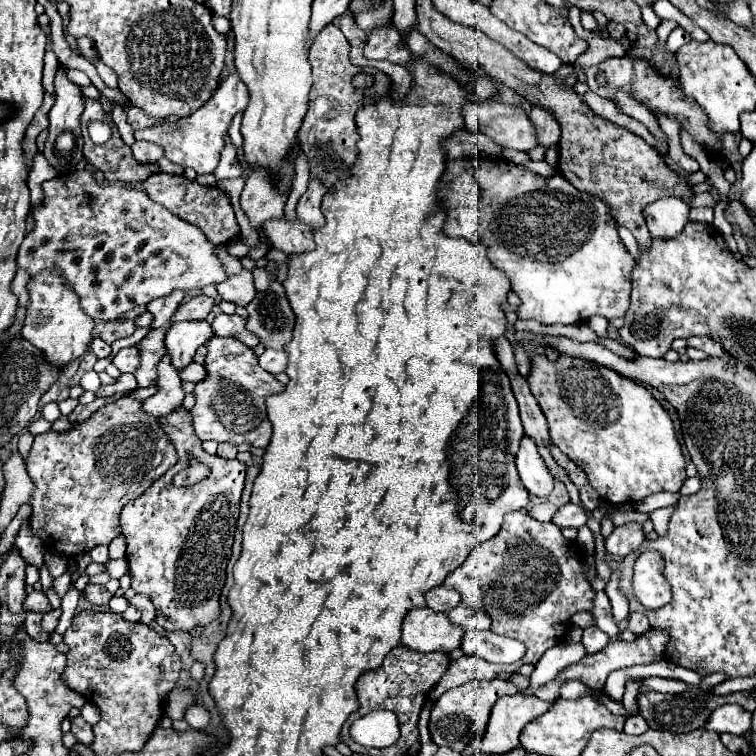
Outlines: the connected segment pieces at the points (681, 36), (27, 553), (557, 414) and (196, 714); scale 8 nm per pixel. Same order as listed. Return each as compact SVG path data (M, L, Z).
M677 26L671 31L671 35L669 35L669 39L667 39L667 49L669 49L671 53L675 53L677 49L687 44L689 41L691 41L691 37L687 35L687 31Z
M29 523L21 525L17 539L15 539L15 547L19 547L23 557L27 559L27 564L35 565L37 568L43 565L46 549L43 547L43 541L37 535L33 535Z
M535 355L527 383L547 419L553 443L587 473L603 501L623 505L659 491L681 489L685 457L673 421L643 385L571 355L559 355L557 361Z
M193 705L193 707L187 711L185 721L187 721L189 725L193 725L194 729L202 730L208 725L210 716L201 705Z

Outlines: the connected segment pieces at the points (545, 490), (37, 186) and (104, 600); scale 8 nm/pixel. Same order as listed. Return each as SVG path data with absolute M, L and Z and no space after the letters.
M523 437L519 443L519 451L515 455L515 465L519 471L519 477L525 485L525 489L537 497L547 497L553 489L553 477L543 461L543 457L539 455L537 445L533 443L533 439Z
M37 153L35 155L35 161L33 161L33 169L29 173L29 179L27 179L27 185L29 185L29 191L31 191L31 207L37 207L43 199L43 191L41 191L41 183L49 181L49 179L55 179L57 177L57 171L51 169L51 165L47 163L47 159Z
M91 583L85 587L83 595L85 595L85 599L87 599L89 603L93 603L93 605L107 605L109 599L113 597L105 587L101 587L101 585L91 585Z

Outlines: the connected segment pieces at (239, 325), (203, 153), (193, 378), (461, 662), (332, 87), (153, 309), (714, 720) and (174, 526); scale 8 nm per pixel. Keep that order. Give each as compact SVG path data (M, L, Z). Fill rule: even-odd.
M219 313L215 317L215 321L213 321L211 327L213 327L213 335L217 335L217 337L233 337L233 339L239 339L245 345L249 345L251 349L255 345L259 345L259 339L245 329L245 319L239 317L239 315Z
M233 71L221 81L221 87L211 95L211 99L199 111L195 111L189 117L179 119L177 123L163 123L157 127L135 131L135 139L145 139L145 141L161 145L165 149L165 157L171 163L177 163L181 167L191 167L199 175L213 173L219 163L219 155L225 145L225 135L231 125L231 119L235 113L245 111L247 105L249 105L249 91L239 79L237 71Z
M191 363L191 367L185 367L185 369L179 373L179 377L181 377L181 381L201 383L203 379L207 379L207 369L205 369L205 365Z
M463 655L449 663L447 673L435 685L429 699L437 701L445 691L449 691L453 687L459 687L467 681L494 679L498 676L499 671L503 671L503 669L505 669L503 665L489 665L489 662L476 656Z
M327 25L321 35L317 35L313 47L309 49L309 63L313 69L313 87L309 93L309 111L303 119L303 125L297 133L297 139L301 141L301 151L307 153L311 175L321 179L321 183L331 189L335 181L339 181L349 165L357 159L357 127L355 127L355 113L363 105L363 99L367 101L371 93L383 95L389 87L389 77L381 71L375 71L371 67L355 67L349 61L349 43L345 35L335 27ZM359 73L367 73L375 79L373 87L367 91L357 89L353 85L353 77Z
M175 289L171 295L151 301L147 305L147 311L153 315L153 327L161 327L163 323L167 323L167 319L171 319L171 315L175 313L175 309L181 305L183 299L185 299L185 291Z
M721 705L717 711L711 713L709 723L705 723L703 729L715 731L715 733L735 733L735 735L745 735L751 729L751 719L753 715L745 711L741 705Z
M179 407L179 411L159 421L179 451L179 463L159 477L139 499L127 503L121 513L121 527L127 539L131 587L153 601L159 613L155 621L165 631L191 631L197 625L205 627L221 613L219 597L239 517L245 465L237 459L229 461L219 455L207 455L191 427L191 413L187 409ZM189 455L213 467L213 473L193 487L175 487L173 477L189 467Z

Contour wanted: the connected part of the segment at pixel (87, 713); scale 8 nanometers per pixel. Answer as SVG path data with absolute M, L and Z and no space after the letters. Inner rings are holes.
M87 701L87 705L81 709L81 717L83 717L87 723L95 725L95 723L101 719L101 711L99 711L99 707L97 707L95 703Z

